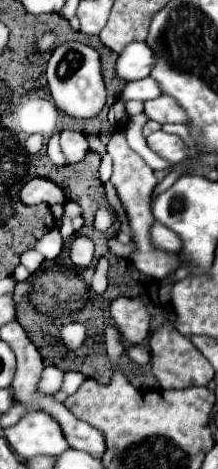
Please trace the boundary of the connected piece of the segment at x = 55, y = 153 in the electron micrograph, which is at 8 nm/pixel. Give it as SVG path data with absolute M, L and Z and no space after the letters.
M55 133L55 135L49 139L47 155L49 155L49 159L53 161L53 165L59 165L59 167L67 165L67 163L65 163L65 157L63 157L63 153L61 153L61 147L59 147L59 133Z

